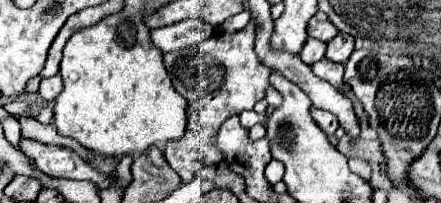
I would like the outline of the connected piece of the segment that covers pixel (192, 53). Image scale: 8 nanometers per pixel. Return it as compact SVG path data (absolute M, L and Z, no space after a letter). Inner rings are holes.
M250 20L238 32L220 32L196 46L164 54L164 66L176 92L188 102L186 134L174 142L168 142L162 152L164 160L182 178L182 182L190 182L202 166L220 162L216 160L216 148L210 144L220 124L234 114L252 110L254 104L264 98L264 90L270 86L270 68L256 56L254 40L256 24Z

